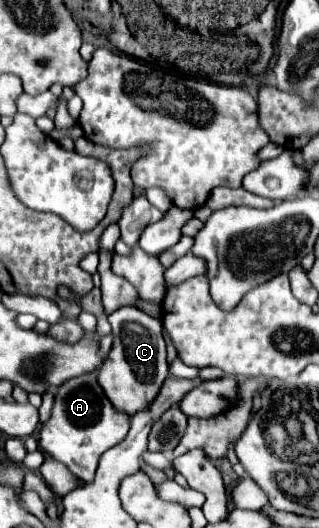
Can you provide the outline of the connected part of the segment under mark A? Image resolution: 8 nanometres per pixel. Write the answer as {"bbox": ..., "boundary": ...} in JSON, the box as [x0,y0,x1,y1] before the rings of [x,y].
{"bbox":[39,373,129,483],"boundary":[[[85,373],[57,387],[51,417],[39,427],[39,447],[53,459],[61,461],[73,475],[91,483],[99,457],[123,441],[127,431],[129,417],[125,417],[125,413],[117,413],[117,409],[109,405],[109,399],[97,381],[97,373]]]}

